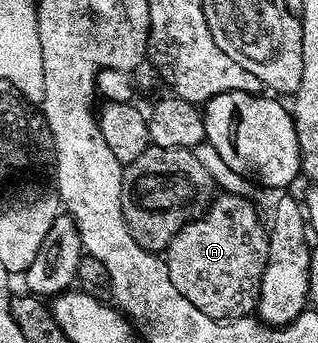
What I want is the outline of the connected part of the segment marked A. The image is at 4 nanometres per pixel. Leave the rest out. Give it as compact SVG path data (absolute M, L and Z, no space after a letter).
M218 193L209 204L209 209L199 218L187 223L169 241L163 261L171 276L171 284L179 288L179 296L191 300L199 312L218 320L232 320L252 315L257 309L257 297L263 280L265 265L269 259L269 235L266 223L261 222L257 210L241 194Z

